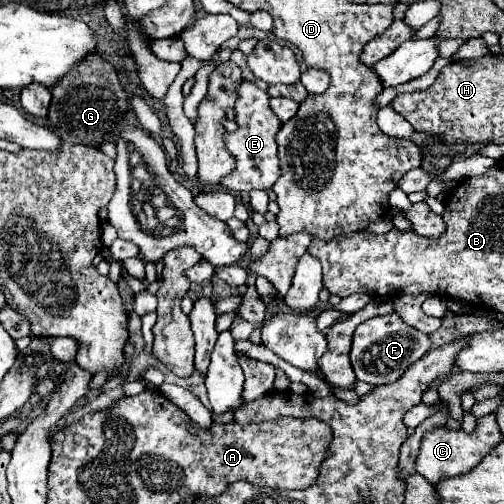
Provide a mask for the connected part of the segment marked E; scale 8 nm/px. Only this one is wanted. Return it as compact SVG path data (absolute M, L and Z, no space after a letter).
M243 80L239 86L239 98L235 102L235 112L237 118L235 122L239 124L239 130L229 134L227 132L227 148L229 152L237 158L237 168L223 178L223 186L235 190L235 192L249 192L249 190L265 190L275 184L279 178L279 160L277 160L277 144L275 144L275 134L281 128L279 118L273 114L269 108L269 94L263 92L259 86L253 82Z

